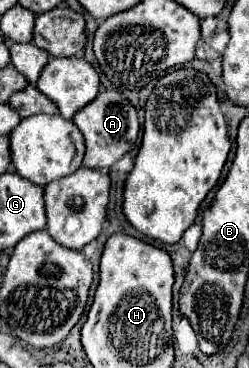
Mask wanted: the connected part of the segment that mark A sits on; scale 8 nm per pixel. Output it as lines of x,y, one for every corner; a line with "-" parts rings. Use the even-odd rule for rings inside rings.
118,90
100,92
96,96
96,102
90,102
88,106
84,106
84,110
80,110
80,114
76,114
76,118
72,118
72,122
80,128
80,132
84,134
84,140
86,140
84,166
98,168
98,170
108,170
126,152
130,152
134,148
134,142
140,132
136,108

